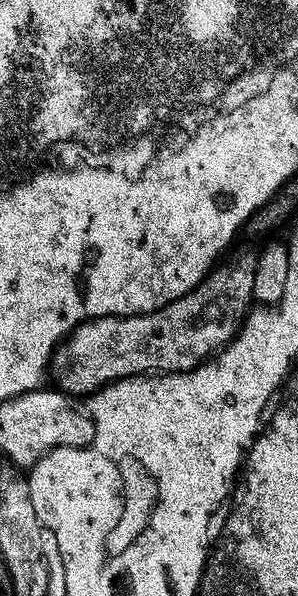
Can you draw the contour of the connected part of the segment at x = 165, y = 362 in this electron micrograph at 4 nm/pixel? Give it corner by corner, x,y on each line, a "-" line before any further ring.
240,253
229,265
217,264
185,297
179,297
161,309
155,309
153,313
135,313
129,317
93,317
81,321
78,328
72,330
52,354
51,376
60,377
59,388
69,394
91,395
113,381
125,381
128,377
185,373
196,369
221,349
225,349
239,333
244,318
254,305
252,292
255,270
256,257
253,254

